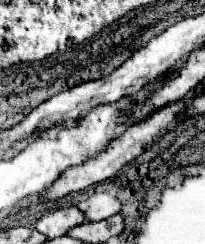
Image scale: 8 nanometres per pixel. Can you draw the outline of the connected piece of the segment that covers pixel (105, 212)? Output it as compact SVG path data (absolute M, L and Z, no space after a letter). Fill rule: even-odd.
M95 193L85 201L77 203L77 209L85 215L87 221L101 221L121 211L121 203L109 193Z

